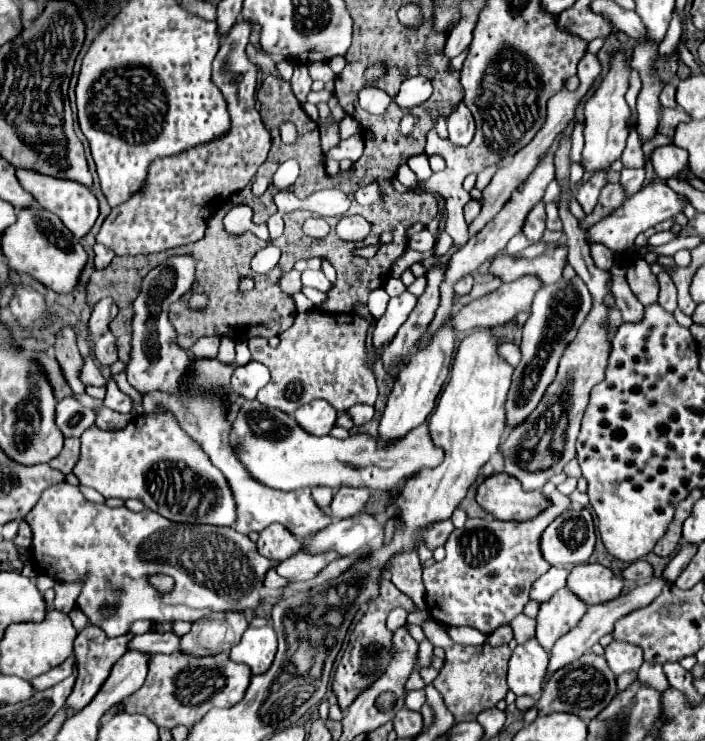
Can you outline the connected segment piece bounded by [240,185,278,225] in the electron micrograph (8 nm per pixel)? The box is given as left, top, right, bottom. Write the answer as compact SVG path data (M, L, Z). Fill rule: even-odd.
M270 185L268 191L266 191L262 197L254 197L254 195L248 195L248 193L250 193L250 189L240 191L240 197L242 197L240 203L252 207L252 211L254 211L252 223L257 225L266 223L267 220L277 212L276 203L274 203L274 195L278 193L278 189L276 189L274 185ZM264 199L268 199L268 201L264 201Z

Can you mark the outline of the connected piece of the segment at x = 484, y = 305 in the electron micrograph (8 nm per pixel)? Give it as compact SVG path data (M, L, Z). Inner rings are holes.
M524 277L524 279L518 279L514 283L508 283L508 285L500 285L496 291L480 297L480 299L474 299L472 303L460 307L454 317L450 319L450 325L454 327L456 333L468 333L472 331L472 327L488 327L488 325L504 325L508 321L512 321L518 313L522 311L528 311L530 305L532 305L532 299L536 295L536 291L540 289L540 281L536 277Z

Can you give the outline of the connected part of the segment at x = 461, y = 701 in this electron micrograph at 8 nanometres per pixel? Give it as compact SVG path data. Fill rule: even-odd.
M432 619L422 623L422 631L432 645L442 645L442 649L446 651L444 667L438 673L438 677L432 681L432 685L440 691L440 695L444 699L444 705L448 709L452 709L452 713L456 717L456 723L474 721L480 711L484 711L488 707L494 707L500 699L506 697L506 693L508 693L506 667L508 667L508 659L510 659L510 653L512 653L508 645L500 645L500 647L492 647L488 643L478 645L478 647L458 645L448 637L444 625L436 623Z

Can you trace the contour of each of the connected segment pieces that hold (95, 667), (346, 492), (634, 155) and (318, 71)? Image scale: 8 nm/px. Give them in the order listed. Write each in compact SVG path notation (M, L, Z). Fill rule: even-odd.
M86 625L76 641L74 641L74 655L76 655L76 667L78 667L78 675L76 675L76 683L74 683L74 689L66 701L66 707L70 711L80 711L82 707L86 707L92 697L98 693L98 689L102 687L102 683L108 679L110 675L110 669L114 667L114 663L126 653L128 649L128 643L132 641L132 633L128 635L122 635L122 637L114 637L110 639L108 635L104 635L104 631L100 631L98 627L92 627L92 625Z
M340 487L340 491L334 493L334 499L330 503L332 515L336 519L346 519L356 513L360 513L370 497L368 487Z
M632 131L628 137L628 143L622 151L622 159L624 167L644 167L644 155L642 155L642 143L638 139L638 133Z
M314 63L314 65L308 67L308 71L310 71L312 79L320 79L324 83L328 83L328 81L334 79L334 73L332 73L332 69L326 63Z

